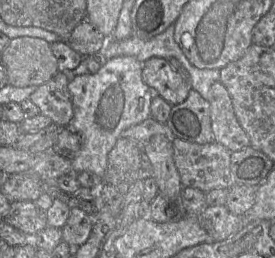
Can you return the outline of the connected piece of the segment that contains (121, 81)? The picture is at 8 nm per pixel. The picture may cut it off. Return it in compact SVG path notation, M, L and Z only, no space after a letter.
M131 56L114 57L106 61L95 74L78 75L69 82L74 117L70 127L82 137L82 147L72 160L72 173L91 171L103 178L108 154L121 133L150 116L153 91L142 79L142 63Z

